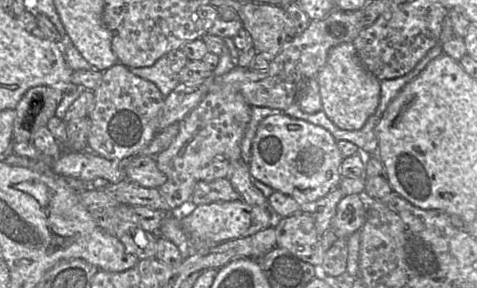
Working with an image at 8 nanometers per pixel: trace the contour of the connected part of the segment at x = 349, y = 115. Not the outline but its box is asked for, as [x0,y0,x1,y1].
[317,43,380,130]

